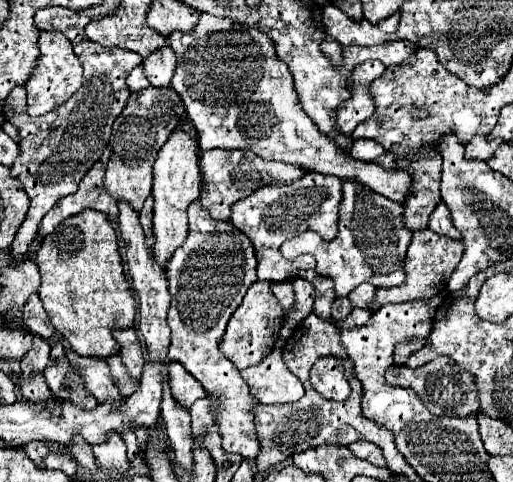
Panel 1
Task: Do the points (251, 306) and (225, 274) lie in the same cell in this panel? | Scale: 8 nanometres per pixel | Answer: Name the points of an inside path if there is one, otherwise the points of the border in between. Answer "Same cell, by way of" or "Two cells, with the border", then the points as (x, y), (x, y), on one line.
Two cells, with the border (222, 352), (219, 346), (225, 335), (228, 321), (230, 321), (234, 311), (244, 300), (244, 295), (246, 295), (248, 289), (259, 280)

